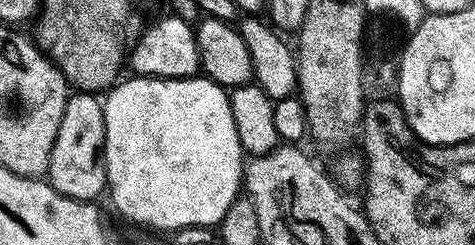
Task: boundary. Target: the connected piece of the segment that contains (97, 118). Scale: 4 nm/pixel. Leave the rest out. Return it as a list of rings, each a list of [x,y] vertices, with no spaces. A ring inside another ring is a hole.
[[[74,93],[67,98],[64,117],[56,129],[58,135],[50,147],[50,175],[48,182],[60,194],[83,201],[97,200],[97,195],[107,190],[106,186],[106,118],[102,112],[103,100],[94,93]]]

